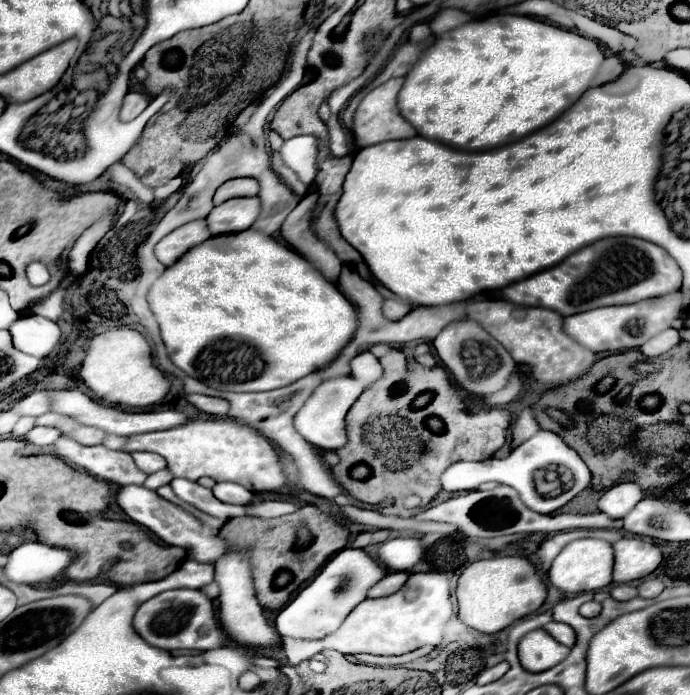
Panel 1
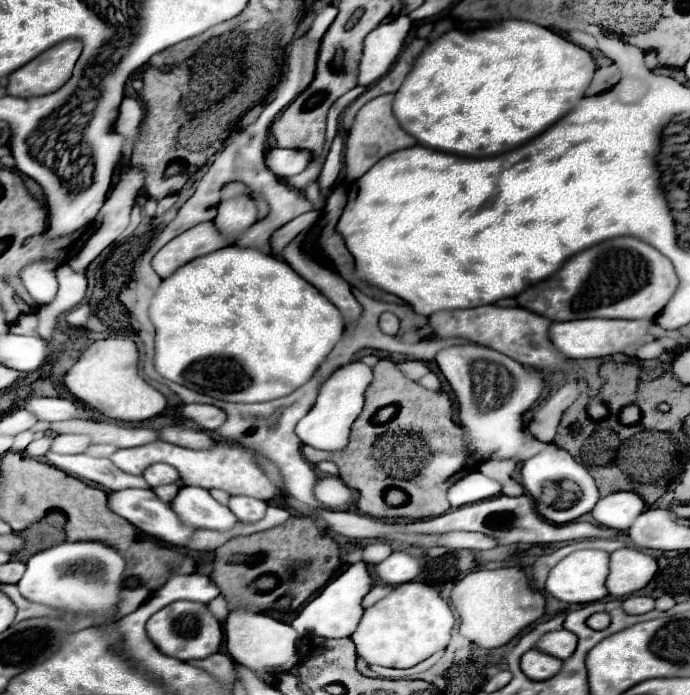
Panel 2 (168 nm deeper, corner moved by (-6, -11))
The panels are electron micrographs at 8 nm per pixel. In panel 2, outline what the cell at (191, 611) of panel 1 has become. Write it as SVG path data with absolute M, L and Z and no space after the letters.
M174 601L154 613L146 623L146 633L164 655L182 661L210 657L212 653L218 653L222 643L222 627L218 625L218 619L208 611L206 605L194 601Z

